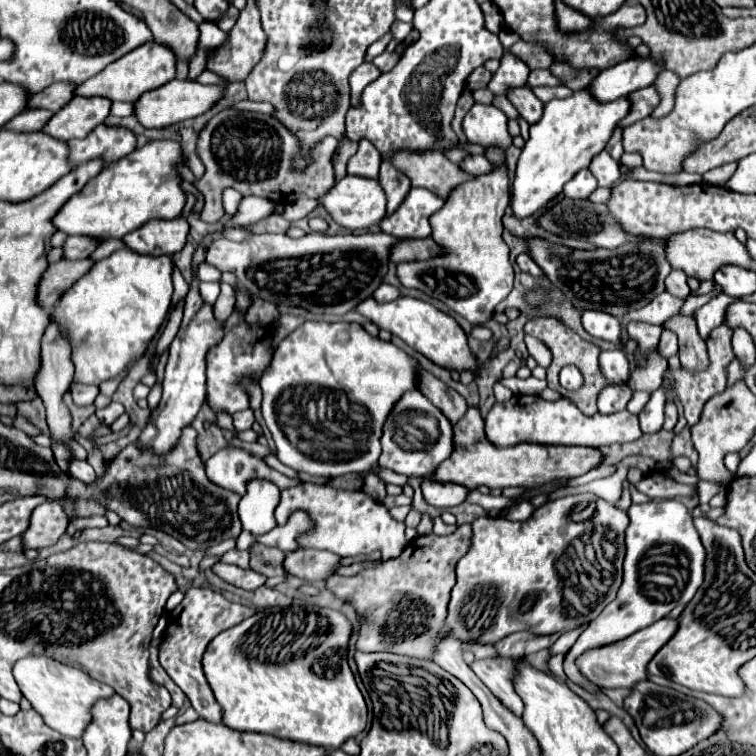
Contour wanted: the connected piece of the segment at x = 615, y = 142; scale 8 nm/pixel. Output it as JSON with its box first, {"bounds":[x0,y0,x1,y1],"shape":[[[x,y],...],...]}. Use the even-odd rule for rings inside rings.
{"bounds":[605,127,625,163],"shape":[[[617,127],[617,131],[613,131],[613,135],[609,139],[609,147],[605,147],[605,149],[611,153],[611,157],[615,161],[621,163],[621,155],[625,153],[625,149],[623,149],[623,143],[621,143],[621,129],[619,127]]]}

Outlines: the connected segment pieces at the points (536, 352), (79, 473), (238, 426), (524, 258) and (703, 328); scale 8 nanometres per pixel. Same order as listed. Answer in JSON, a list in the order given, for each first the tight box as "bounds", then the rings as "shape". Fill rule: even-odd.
[{"bounds":[525,337,551,367],"shape":[[[525,337],[525,345],[527,345],[527,349],[529,349],[529,355],[537,361],[537,365],[549,367],[551,355],[549,355],[549,349],[545,347],[545,343],[537,341],[535,337]]]},{"bounds":[69,457,95,483],"shape":[[[73,457],[73,461],[69,461],[69,471],[71,471],[73,477],[83,479],[85,483],[93,483],[95,471],[93,471],[93,467],[87,461],[81,461],[81,459],[75,459]]]},{"bounds":[233,409,255,431],"shape":[[[245,409],[245,411],[237,411],[233,415],[233,425],[235,425],[235,431],[245,431],[253,425],[255,417],[253,417],[253,411],[251,409]]]},{"bounds":[517,253,545,279],"shape":[[[521,253],[519,257],[517,257],[517,265],[519,265],[519,269],[521,271],[525,271],[525,273],[529,273],[529,275],[533,275],[535,279],[539,279],[539,277],[545,277],[545,273],[541,271],[541,267],[527,255],[527,253]]]},{"bounds":[693,293,738,341],"shape":[[[722,293],[694,312],[693,317],[697,323],[699,335],[704,341],[715,327],[724,323],[725,309],[735,301],[738,301],[738,298]]]}]

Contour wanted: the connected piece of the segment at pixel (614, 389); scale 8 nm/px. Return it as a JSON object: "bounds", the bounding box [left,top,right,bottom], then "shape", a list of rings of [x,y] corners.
{"bounds":[597,385,631,413],"shape":[[[607,385],[597,397],[597,407],[601,413],[615,413],[625,409],[631,397],[631,389],[627,385]]]}

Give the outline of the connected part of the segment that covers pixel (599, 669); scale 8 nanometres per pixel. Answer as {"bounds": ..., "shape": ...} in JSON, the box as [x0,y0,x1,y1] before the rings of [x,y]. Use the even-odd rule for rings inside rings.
{"bounds":[577,619,677,689],"shape":[[[659,619],[657,623],[633,633],[631,637],[625,637],[623,641],[595,647],[593,651],[585,651],[581,659],[577,659],[577,667],[581,667],[581,673],[585,673],[585,679],[597,683],[601,689],[617,689],[617,687],[633,687],[637,681],[647,679],[647,663],[651,657],[673,637],[677,631],[677,619]]]}

